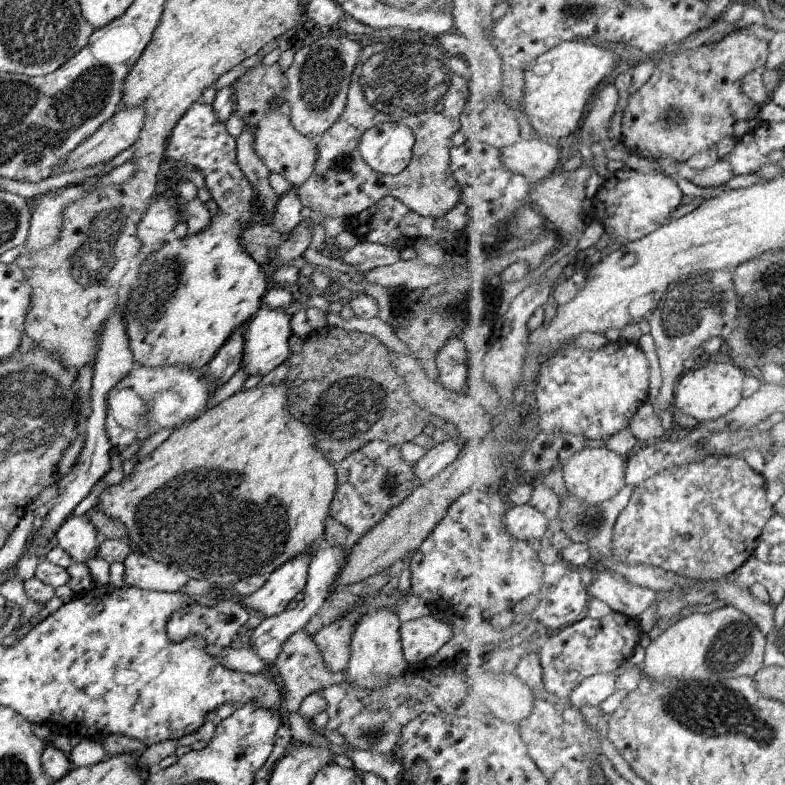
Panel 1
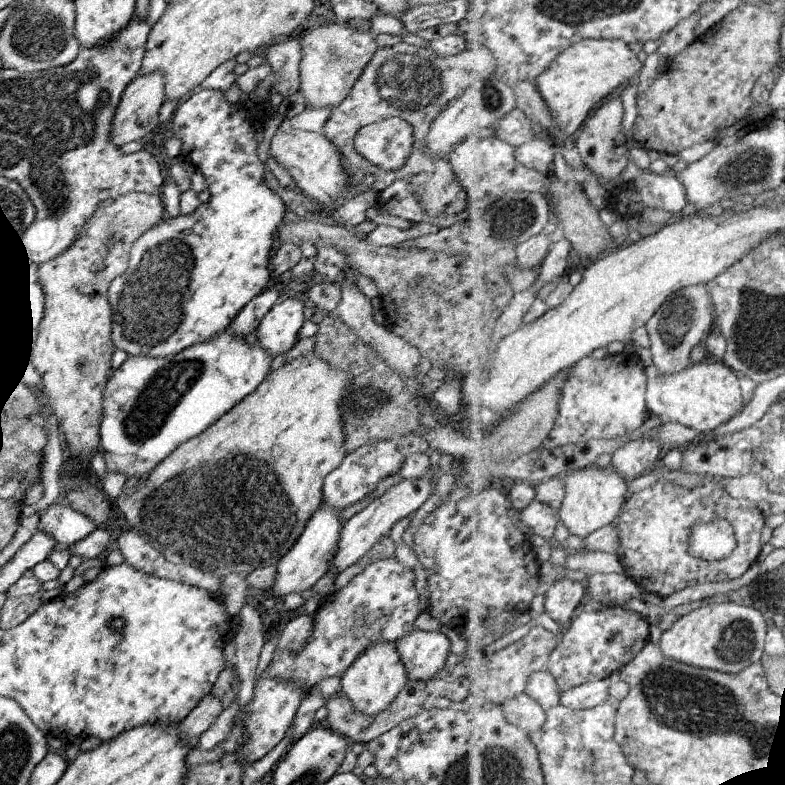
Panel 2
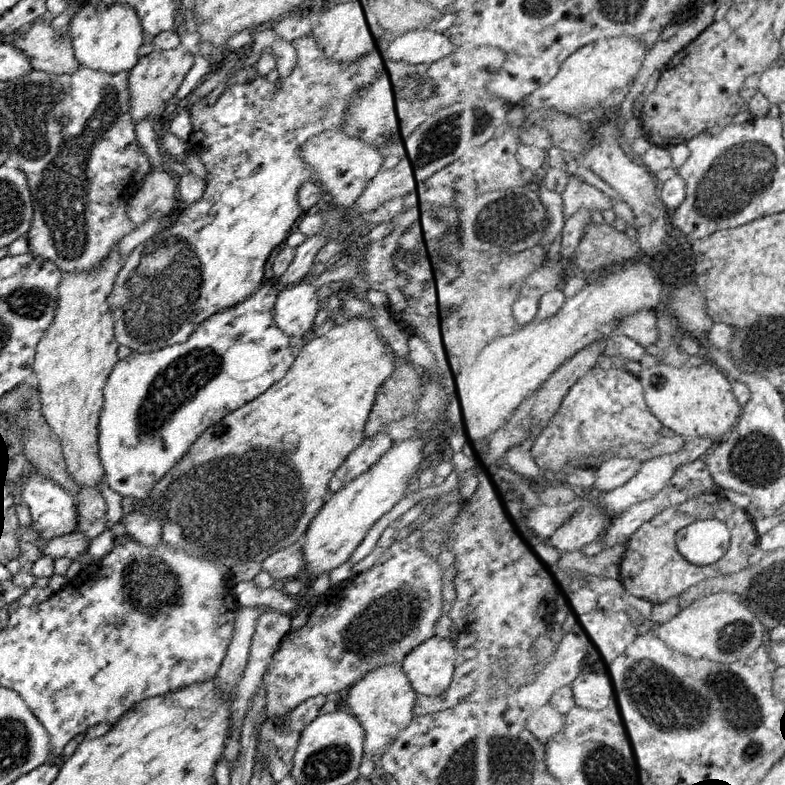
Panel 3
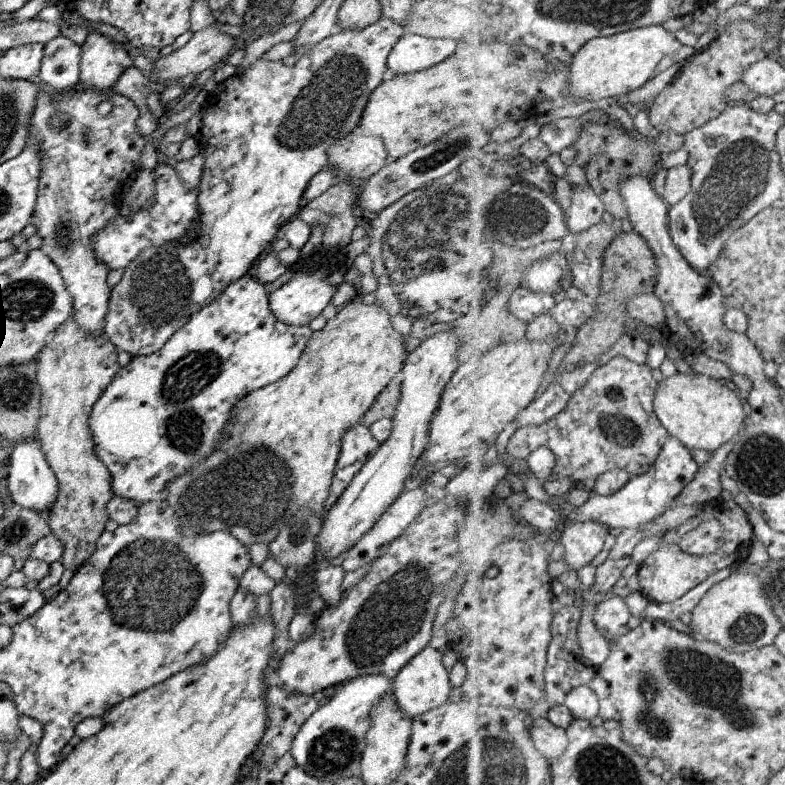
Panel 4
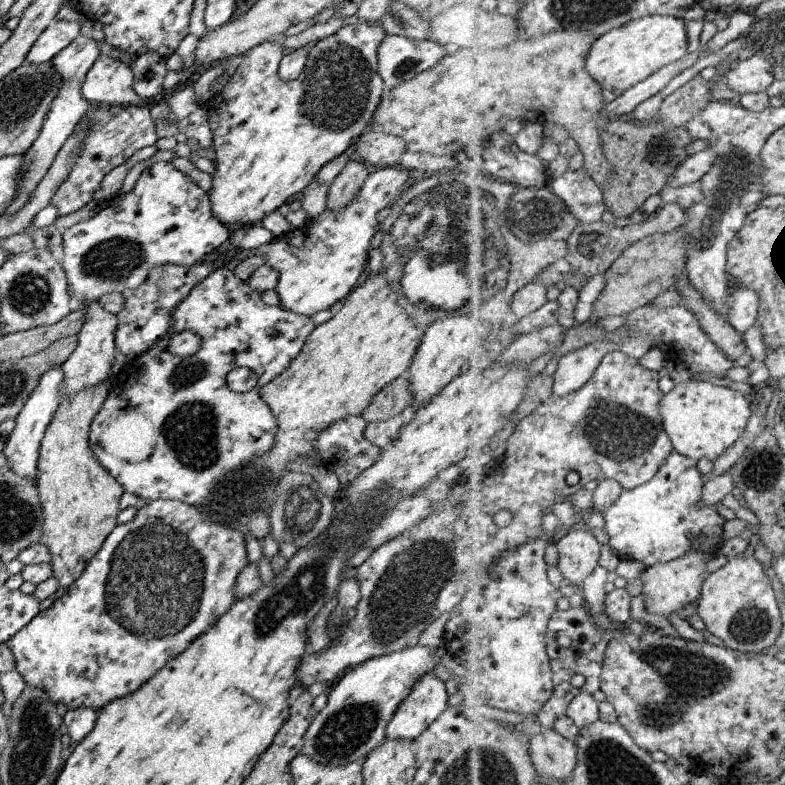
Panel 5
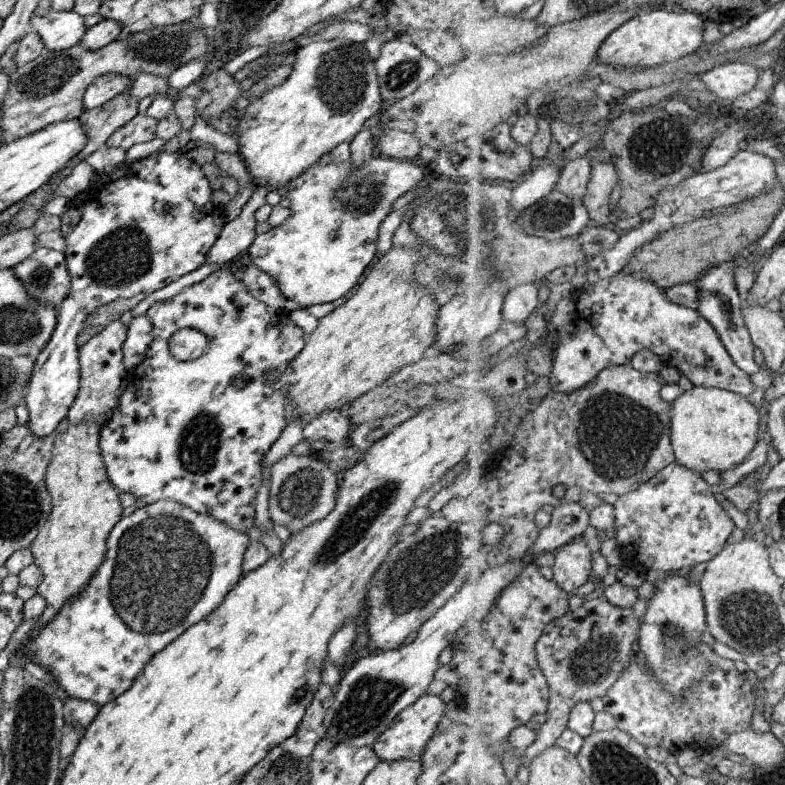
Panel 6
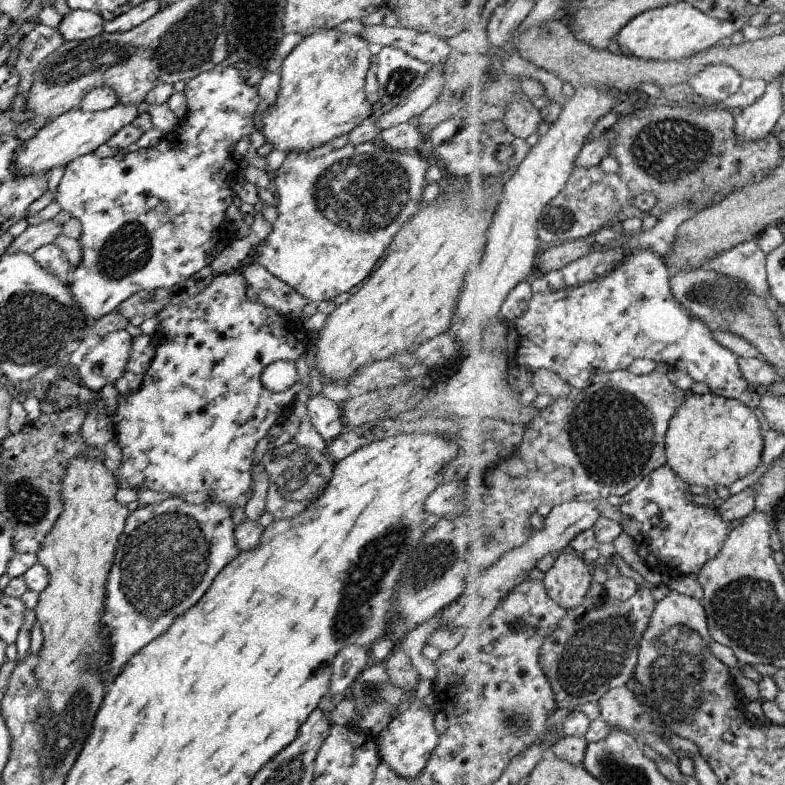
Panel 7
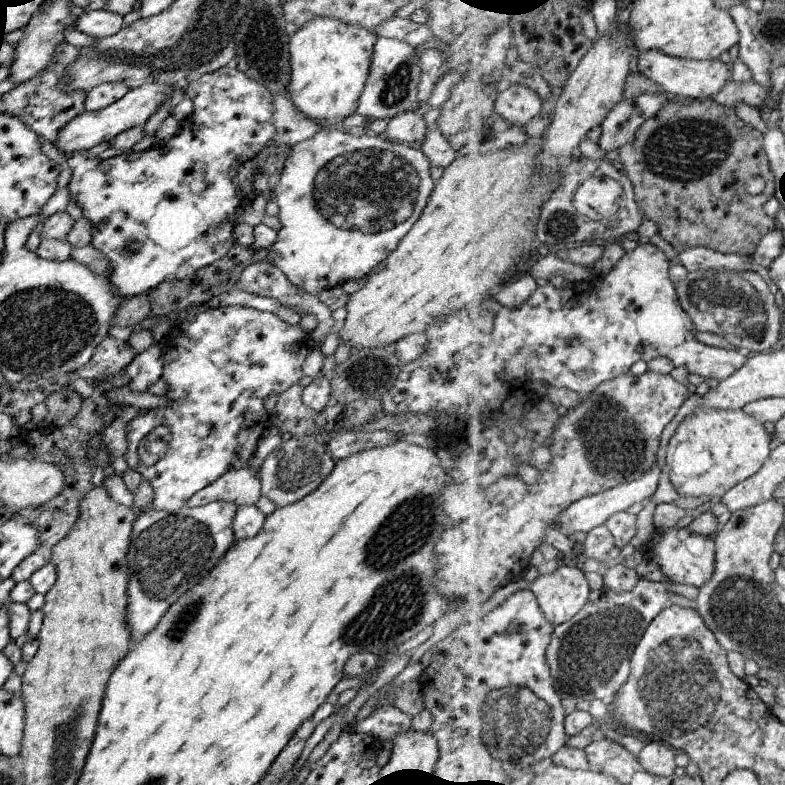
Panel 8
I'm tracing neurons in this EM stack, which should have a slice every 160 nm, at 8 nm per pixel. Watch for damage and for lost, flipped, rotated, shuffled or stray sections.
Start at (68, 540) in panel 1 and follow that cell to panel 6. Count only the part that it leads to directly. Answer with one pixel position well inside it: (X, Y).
(147, 225)

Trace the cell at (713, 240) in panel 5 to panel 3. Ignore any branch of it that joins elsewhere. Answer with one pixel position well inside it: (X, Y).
(741, 174)

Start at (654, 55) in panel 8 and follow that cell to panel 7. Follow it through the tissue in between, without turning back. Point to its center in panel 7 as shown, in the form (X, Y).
(716, 84)

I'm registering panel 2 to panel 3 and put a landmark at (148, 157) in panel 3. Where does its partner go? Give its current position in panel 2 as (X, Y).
(144, 159)

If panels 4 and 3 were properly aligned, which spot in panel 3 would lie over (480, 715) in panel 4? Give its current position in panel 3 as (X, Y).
(487, 712)

